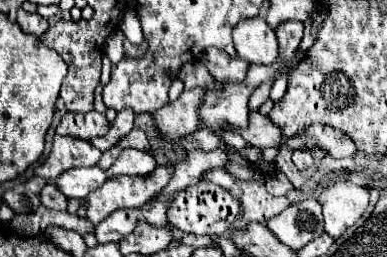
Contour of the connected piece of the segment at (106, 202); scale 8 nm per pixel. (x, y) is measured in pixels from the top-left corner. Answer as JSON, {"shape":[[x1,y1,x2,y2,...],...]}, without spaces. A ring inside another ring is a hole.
{"shape":[[157,165,147,175,121,175,107,179,107,183,87,197,87,219,99,225,115,209,143,207,149,199,157,197,173,175,173,165]]}

